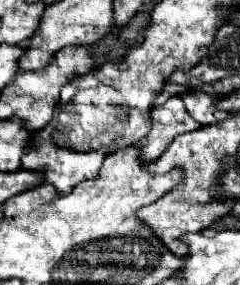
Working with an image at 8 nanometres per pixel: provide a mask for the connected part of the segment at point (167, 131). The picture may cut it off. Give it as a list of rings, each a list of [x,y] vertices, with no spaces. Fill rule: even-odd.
[[[180,95],[170,97],[164,105],[152,109],[150,119],[152,119],[152,129],[138,145],[140,151],[138,159],[142,163],[158,159],[166,151],[166,145],[170,145],[170,141],[176,135],[200,129],[200,125],[188,115]]]

